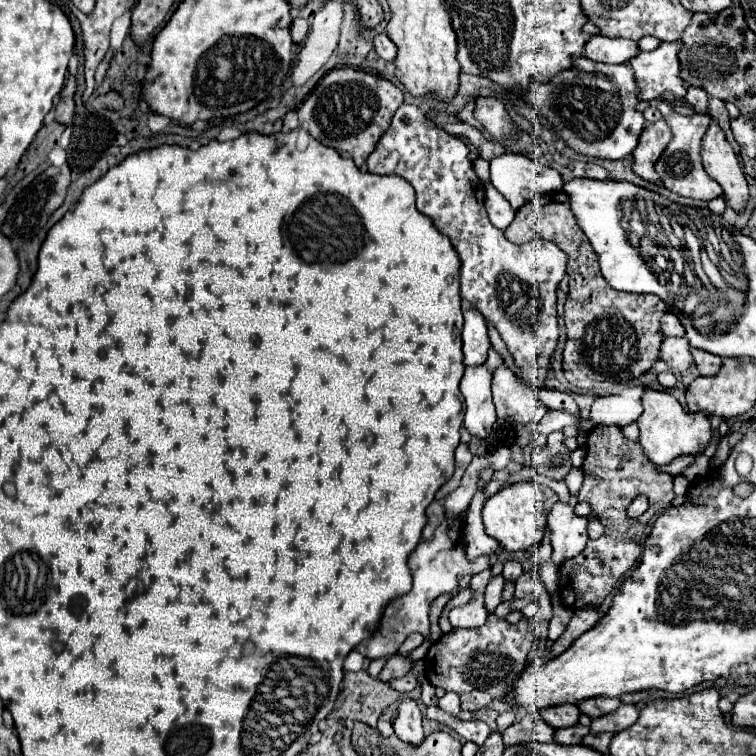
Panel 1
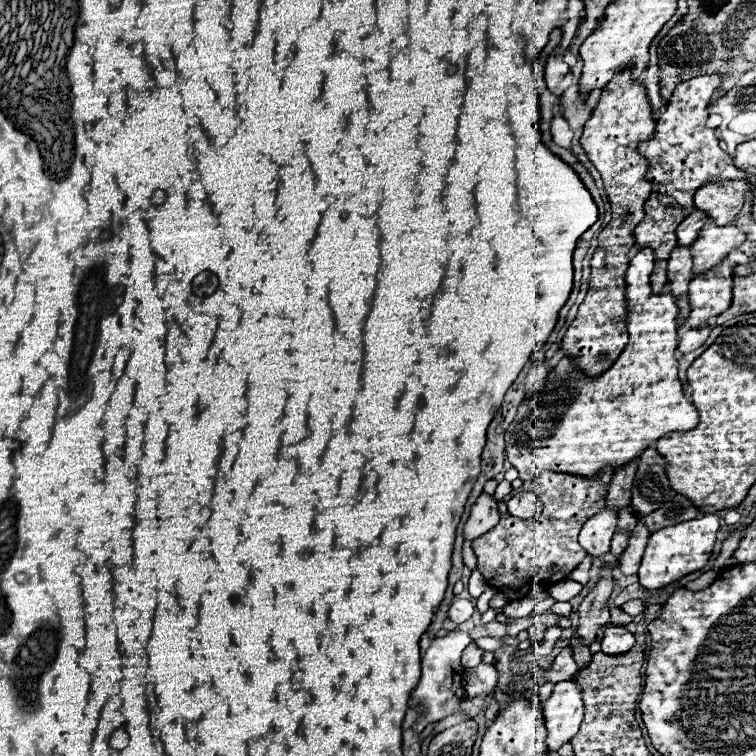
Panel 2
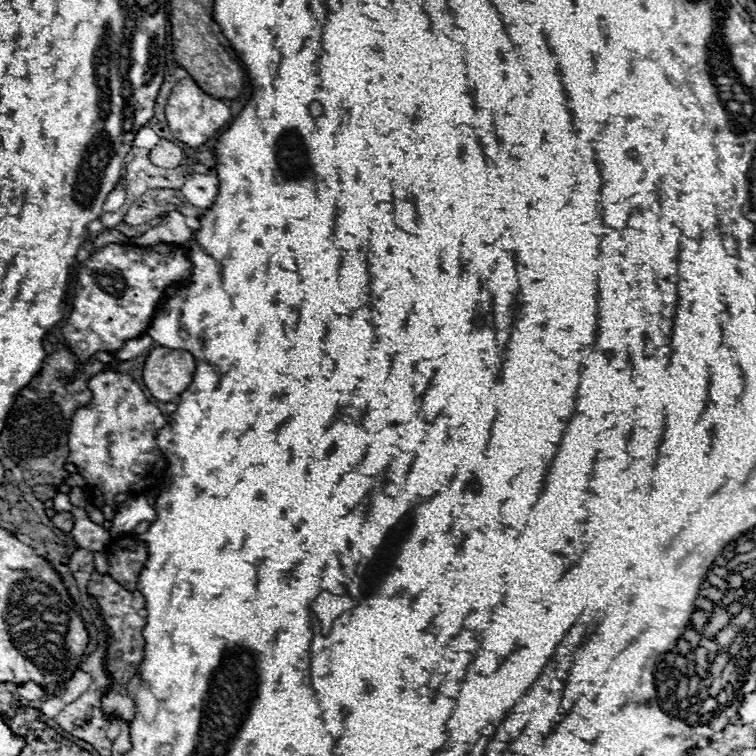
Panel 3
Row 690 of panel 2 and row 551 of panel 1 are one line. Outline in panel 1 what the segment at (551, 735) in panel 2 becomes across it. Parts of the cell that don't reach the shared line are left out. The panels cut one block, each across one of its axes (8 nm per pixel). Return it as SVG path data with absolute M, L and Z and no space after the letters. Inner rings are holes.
M556 502L548 514L550 542L552 542L552 562L560 566L564 560L576 556L588 542L588 518L574 514L572 506L566 502Z

